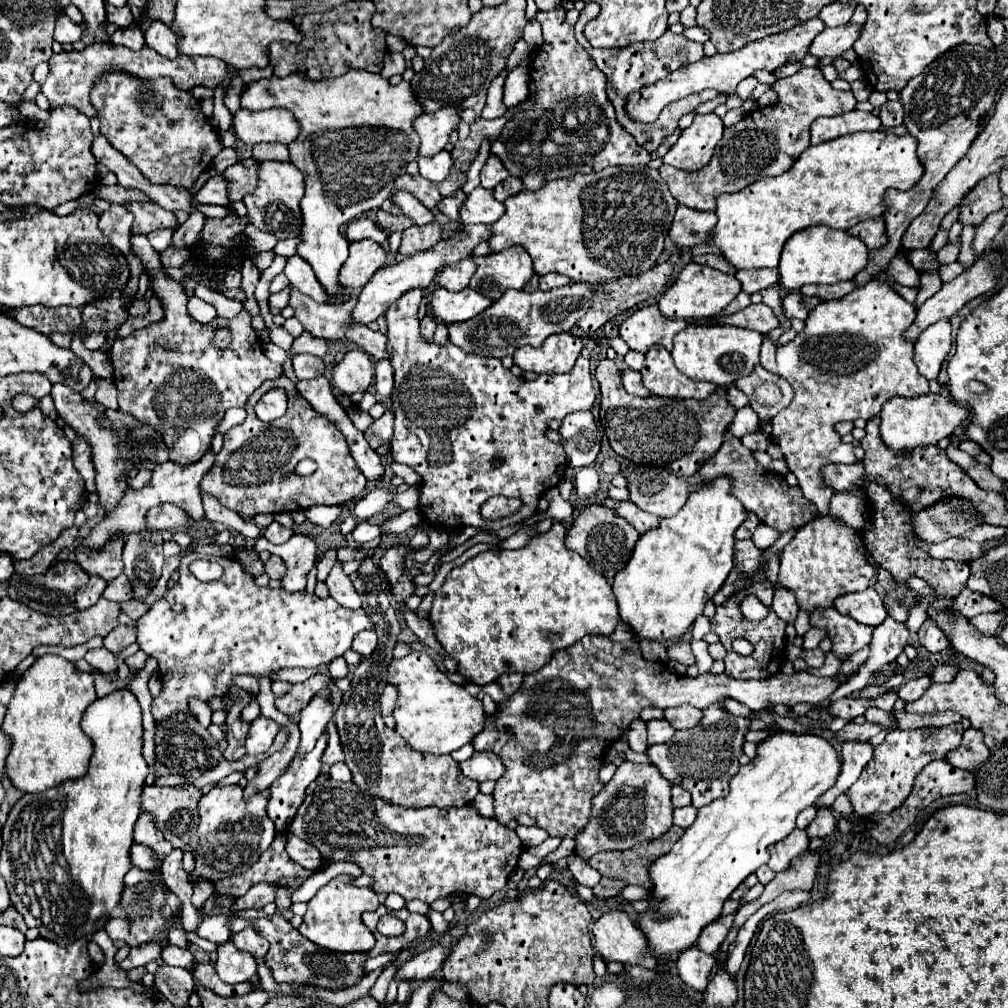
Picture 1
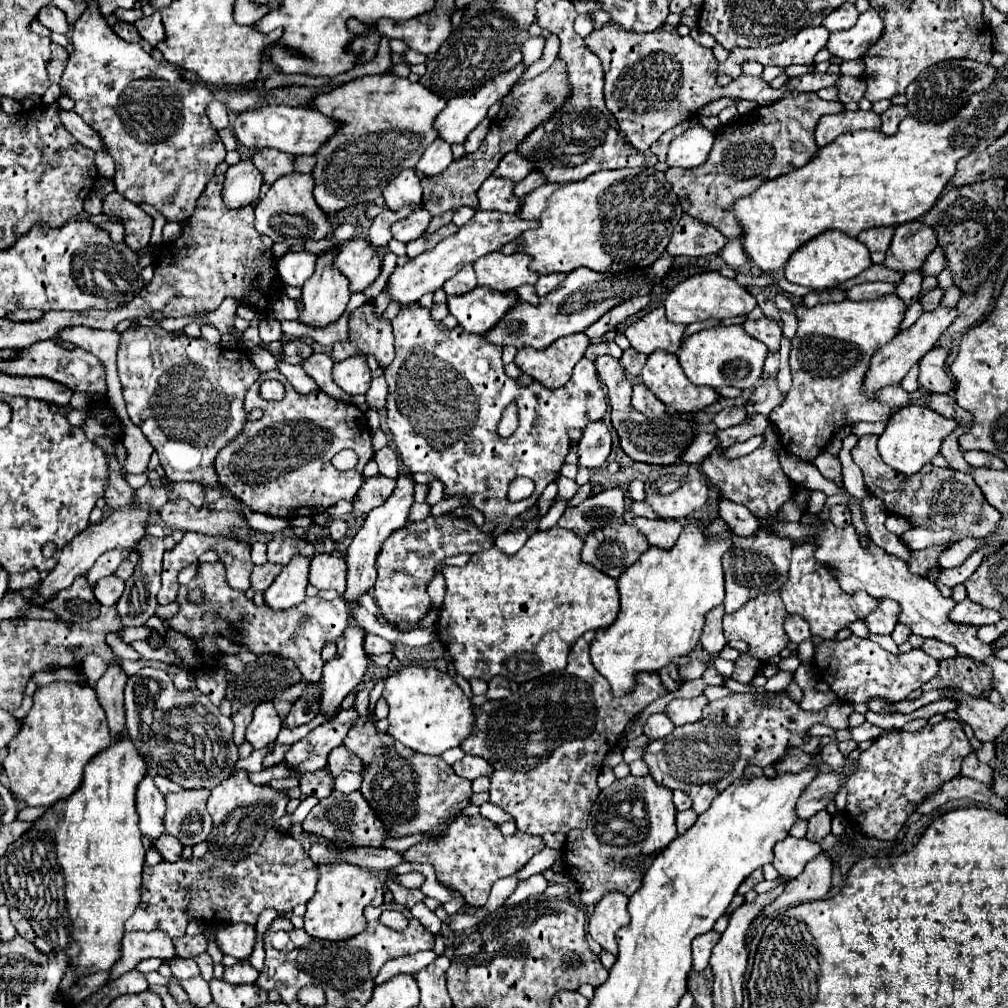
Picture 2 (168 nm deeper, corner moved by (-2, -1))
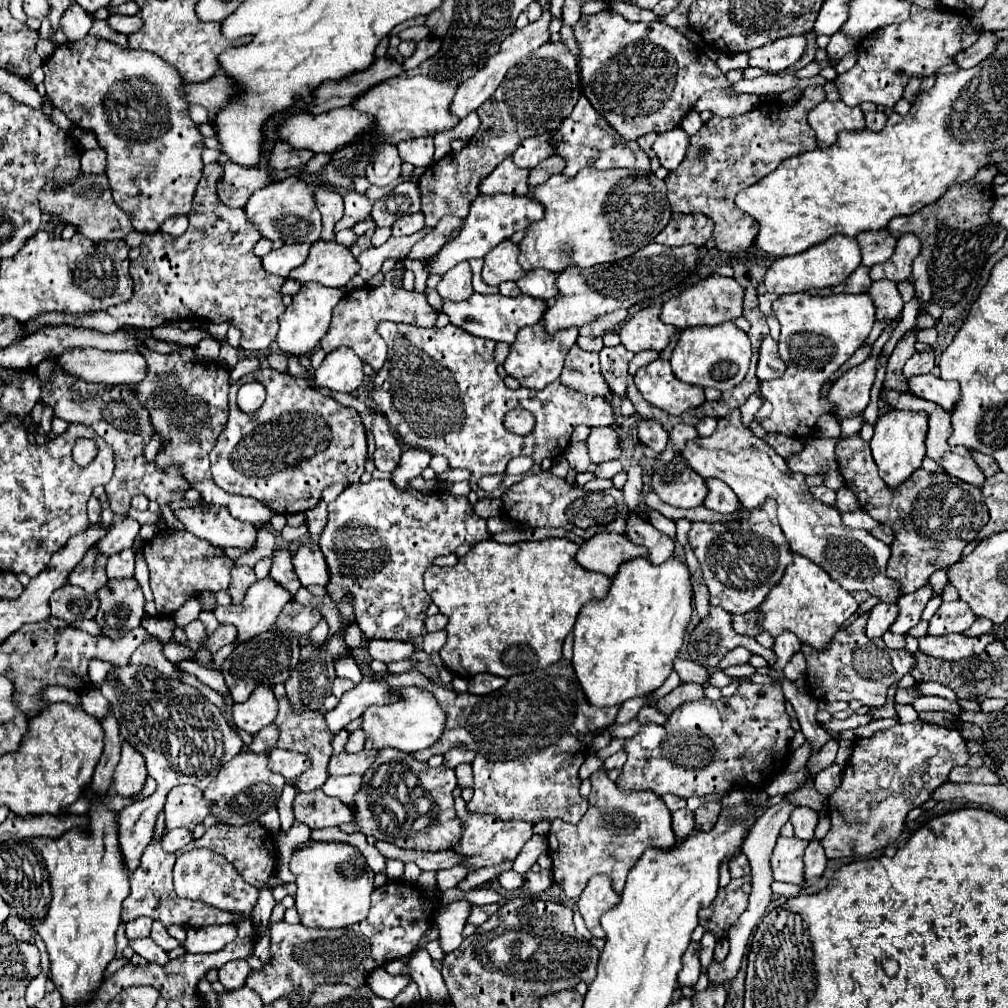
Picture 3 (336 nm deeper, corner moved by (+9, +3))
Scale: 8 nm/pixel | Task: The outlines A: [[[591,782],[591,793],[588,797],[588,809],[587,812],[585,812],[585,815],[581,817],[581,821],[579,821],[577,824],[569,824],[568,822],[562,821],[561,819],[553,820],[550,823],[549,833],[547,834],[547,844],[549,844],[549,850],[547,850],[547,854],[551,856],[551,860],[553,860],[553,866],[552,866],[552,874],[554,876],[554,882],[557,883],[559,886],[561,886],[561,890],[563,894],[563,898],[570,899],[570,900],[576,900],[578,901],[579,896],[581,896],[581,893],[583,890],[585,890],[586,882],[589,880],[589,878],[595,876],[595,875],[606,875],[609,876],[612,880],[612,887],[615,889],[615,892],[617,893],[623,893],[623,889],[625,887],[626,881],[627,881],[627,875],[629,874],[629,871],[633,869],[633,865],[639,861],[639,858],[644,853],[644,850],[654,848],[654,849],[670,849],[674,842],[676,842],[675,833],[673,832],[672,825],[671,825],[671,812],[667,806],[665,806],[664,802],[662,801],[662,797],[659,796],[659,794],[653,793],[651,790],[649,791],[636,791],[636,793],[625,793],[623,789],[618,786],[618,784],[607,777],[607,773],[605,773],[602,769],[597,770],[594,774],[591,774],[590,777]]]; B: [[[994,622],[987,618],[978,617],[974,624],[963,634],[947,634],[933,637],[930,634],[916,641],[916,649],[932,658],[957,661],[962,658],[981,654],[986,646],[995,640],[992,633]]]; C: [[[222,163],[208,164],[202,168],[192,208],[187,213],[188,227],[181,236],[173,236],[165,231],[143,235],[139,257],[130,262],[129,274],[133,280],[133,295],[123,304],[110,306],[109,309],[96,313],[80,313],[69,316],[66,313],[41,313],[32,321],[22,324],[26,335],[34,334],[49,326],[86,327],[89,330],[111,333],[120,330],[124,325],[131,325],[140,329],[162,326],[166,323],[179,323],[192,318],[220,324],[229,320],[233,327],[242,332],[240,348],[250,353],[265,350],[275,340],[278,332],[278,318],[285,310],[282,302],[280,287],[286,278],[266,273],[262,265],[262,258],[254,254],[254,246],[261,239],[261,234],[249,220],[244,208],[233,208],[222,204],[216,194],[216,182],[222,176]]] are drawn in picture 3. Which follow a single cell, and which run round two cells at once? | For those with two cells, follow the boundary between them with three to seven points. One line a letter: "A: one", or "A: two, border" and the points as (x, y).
A: one
B: two, border (964, 632), (967, 636), (991, 633)
C: one

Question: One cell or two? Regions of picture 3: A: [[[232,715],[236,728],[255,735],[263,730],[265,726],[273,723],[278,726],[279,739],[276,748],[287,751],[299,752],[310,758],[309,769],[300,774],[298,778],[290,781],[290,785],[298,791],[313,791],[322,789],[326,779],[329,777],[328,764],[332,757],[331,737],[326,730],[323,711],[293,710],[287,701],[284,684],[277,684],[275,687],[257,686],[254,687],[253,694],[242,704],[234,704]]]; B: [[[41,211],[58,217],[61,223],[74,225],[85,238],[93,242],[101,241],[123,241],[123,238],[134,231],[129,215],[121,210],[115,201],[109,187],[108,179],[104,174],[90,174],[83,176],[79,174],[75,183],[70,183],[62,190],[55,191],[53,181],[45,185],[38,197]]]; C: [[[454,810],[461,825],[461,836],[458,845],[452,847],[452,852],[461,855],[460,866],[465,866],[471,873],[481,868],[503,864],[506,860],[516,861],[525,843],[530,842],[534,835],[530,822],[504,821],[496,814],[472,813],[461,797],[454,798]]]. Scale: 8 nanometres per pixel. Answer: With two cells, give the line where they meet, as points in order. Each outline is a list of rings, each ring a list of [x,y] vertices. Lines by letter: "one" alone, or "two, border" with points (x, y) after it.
A: two, border (272, 687), (273, 694), (277, 700), (277, 712), (273, 722)
B: one
C: one

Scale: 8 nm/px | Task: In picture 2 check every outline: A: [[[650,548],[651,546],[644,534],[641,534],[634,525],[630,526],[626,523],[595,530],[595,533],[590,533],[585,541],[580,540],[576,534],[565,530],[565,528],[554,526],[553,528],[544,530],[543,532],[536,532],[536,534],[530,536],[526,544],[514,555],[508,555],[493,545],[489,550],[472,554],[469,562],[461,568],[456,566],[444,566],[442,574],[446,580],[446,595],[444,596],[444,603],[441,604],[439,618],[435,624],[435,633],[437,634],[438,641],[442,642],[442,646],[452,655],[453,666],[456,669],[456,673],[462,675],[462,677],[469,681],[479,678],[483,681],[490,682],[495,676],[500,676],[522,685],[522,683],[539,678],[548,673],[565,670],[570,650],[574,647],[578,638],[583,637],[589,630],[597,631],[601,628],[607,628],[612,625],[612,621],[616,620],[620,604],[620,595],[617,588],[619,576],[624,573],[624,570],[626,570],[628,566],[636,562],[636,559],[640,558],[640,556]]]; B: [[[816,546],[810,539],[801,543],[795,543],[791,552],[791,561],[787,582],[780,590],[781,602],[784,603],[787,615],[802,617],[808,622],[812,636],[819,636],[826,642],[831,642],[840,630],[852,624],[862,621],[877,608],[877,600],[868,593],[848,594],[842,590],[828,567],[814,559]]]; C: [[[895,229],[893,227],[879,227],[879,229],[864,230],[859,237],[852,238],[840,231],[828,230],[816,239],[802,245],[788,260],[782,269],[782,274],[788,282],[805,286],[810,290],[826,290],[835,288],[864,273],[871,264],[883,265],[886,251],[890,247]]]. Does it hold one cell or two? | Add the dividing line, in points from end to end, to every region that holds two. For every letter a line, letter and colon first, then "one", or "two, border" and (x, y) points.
A: two, border (583, 541), (580, 550), (581, 558), (586, 563), (593, 565), (617, 580)
B: one
C: two, border (857, 239), (866, 246), (872, 263)

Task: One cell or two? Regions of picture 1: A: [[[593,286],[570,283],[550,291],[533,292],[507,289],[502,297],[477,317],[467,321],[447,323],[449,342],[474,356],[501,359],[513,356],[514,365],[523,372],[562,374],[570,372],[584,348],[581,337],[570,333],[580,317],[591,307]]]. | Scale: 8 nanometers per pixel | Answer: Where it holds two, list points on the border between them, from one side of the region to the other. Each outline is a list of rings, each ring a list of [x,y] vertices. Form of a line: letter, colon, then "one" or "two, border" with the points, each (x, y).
A: two, border (568, 332), (550, 334), (539, 346), (521, 346), (513, 356)

